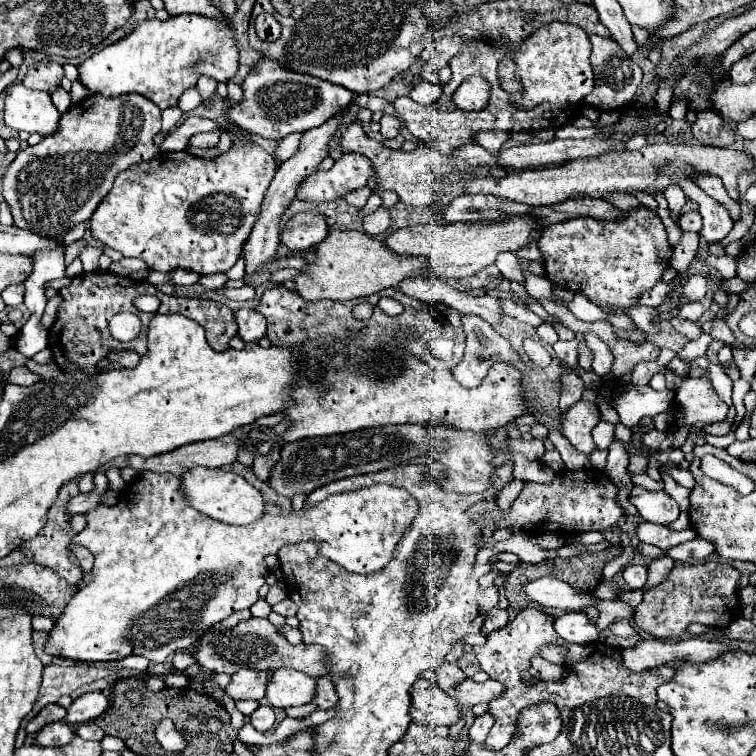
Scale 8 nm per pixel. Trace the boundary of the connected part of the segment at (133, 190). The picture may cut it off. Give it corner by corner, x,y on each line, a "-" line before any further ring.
254,141
234,143
230,151
214,159
194,157
188,151
160,153
150,161
118,173
110,197
106,197
94,211
94,217
90,217
90,229
102,245
120,251
124,257
142,259
152,271
168,273
178,267
198,275
228,271
236,263
240,249
258,219
264,193
274,173
276,163
272,155

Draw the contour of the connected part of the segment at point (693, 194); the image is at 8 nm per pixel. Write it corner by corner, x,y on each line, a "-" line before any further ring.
680,181
678,187
690,199
694,199
700,205
700,215
704,219
704,225
702,225
702,231
700,231
702,239
706,239
706,241
722,241
730,233
730,229
734,225
734,221
730,219
730,213
726,213
726,207
722,203
714,201
712,197
708,197
702,189
698,189
690,181

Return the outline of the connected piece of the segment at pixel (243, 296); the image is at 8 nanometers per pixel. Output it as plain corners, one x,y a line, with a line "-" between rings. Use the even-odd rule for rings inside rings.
244,285
242,289
226,289
226,287
222,287
220,291
226,297
236,299
236,301
250,301
250,299
254,299
254,287
250,287
250,285

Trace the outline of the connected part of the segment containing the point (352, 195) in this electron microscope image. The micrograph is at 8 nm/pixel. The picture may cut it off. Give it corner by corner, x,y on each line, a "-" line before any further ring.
362,187
358,191
350,191
346,197
344,197
350,205
354,207
364,207
366,201
368,201
368,187

